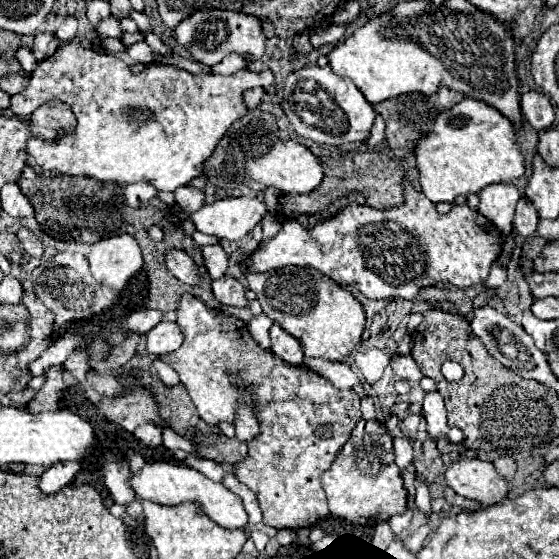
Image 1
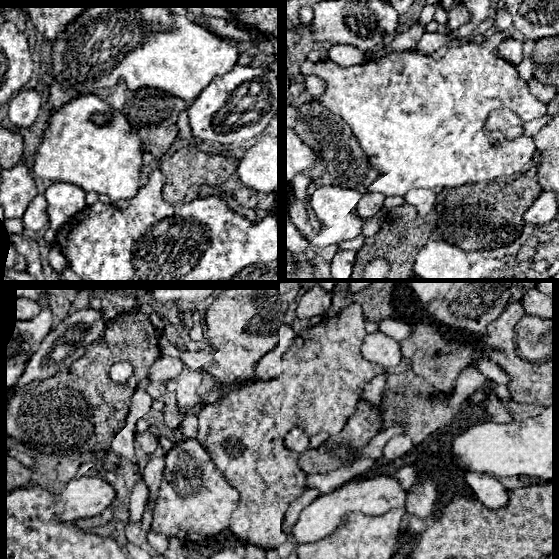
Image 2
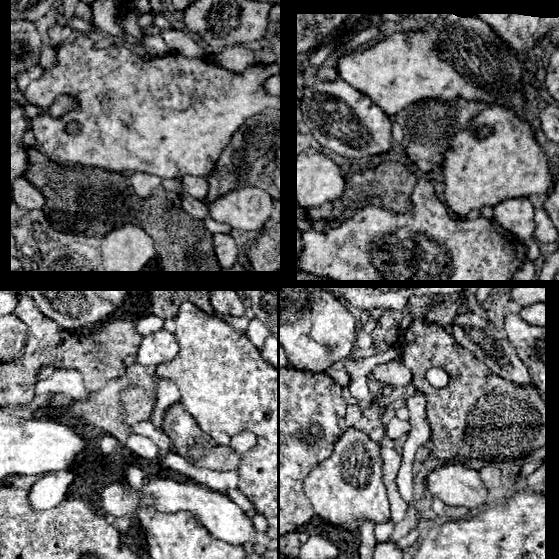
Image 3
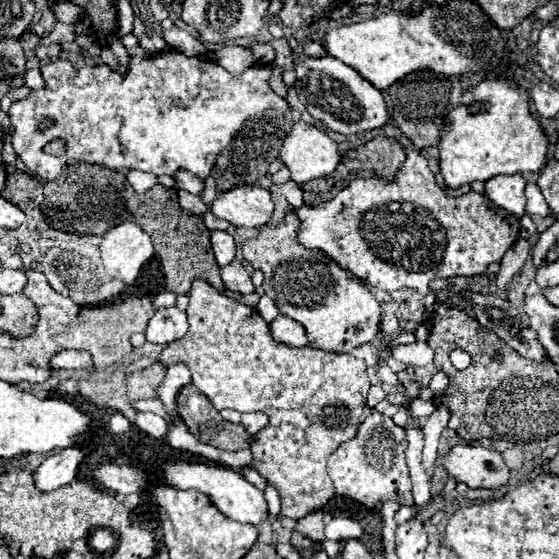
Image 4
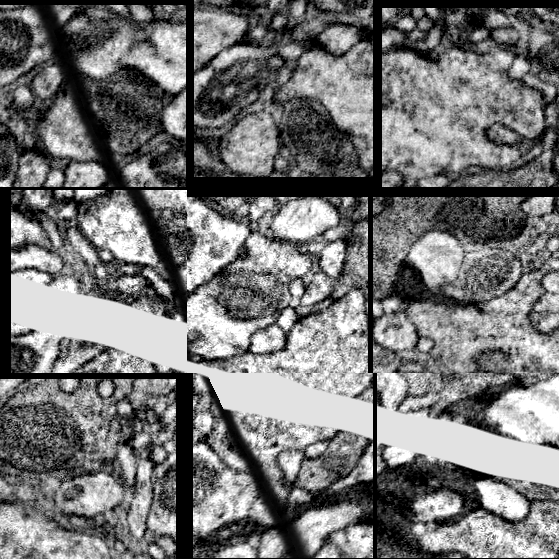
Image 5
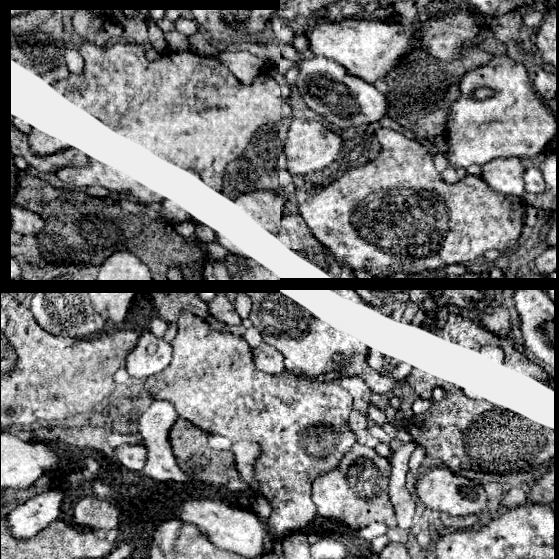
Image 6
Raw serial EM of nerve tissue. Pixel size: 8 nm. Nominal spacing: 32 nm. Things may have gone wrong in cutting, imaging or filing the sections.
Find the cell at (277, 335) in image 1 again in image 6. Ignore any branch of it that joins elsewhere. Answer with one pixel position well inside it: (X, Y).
(269, 361)

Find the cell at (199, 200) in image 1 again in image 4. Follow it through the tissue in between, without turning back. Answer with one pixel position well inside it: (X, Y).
(190, 184)

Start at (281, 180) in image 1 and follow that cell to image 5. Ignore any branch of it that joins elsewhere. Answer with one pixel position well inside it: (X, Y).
(250, 147)

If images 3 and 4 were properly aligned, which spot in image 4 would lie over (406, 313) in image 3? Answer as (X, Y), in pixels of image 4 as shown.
(429, 295)

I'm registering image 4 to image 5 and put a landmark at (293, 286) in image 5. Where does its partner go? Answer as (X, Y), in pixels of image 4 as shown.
(260, 273)

